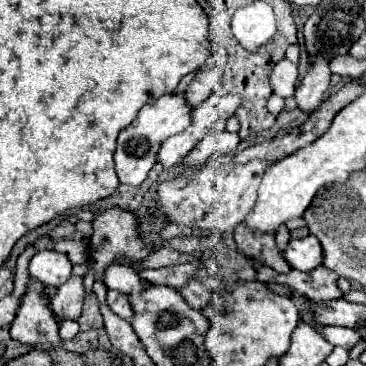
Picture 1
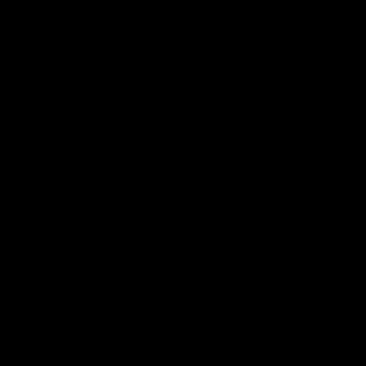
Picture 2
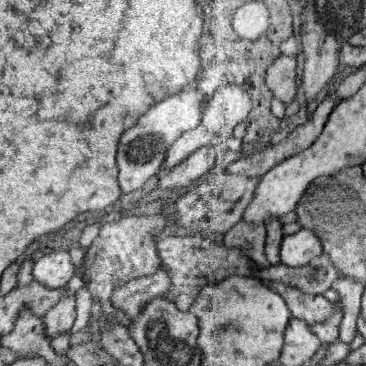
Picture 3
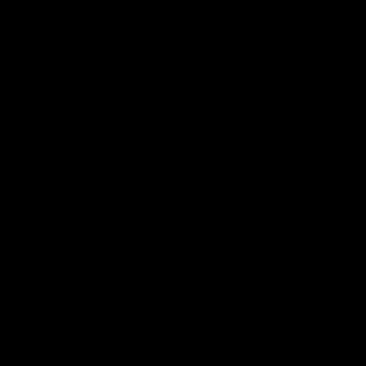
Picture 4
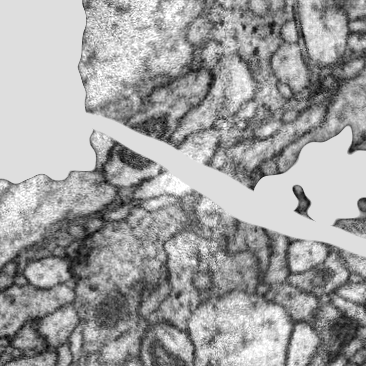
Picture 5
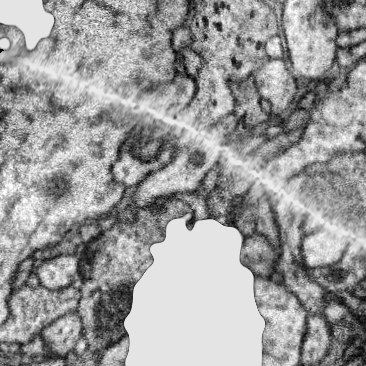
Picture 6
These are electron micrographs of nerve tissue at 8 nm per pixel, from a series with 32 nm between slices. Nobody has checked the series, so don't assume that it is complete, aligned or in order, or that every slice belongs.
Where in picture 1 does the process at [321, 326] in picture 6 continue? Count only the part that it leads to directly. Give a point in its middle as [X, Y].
[309, 348]

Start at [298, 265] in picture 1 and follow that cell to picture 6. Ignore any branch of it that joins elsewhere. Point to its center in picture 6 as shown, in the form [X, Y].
[320, 250]

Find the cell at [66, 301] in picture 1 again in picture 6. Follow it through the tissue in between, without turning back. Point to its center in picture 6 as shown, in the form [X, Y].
[61, 337]

